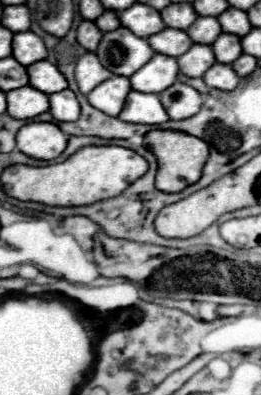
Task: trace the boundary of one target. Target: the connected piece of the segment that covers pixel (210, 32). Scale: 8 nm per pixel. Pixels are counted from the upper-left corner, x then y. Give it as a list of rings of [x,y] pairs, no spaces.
[[[197,17],[191,29],[187,29],[187,35],[195,43],[205,43],[205,45],[211,45],[219,33],[221,33],[221,25],[215,17]]]

